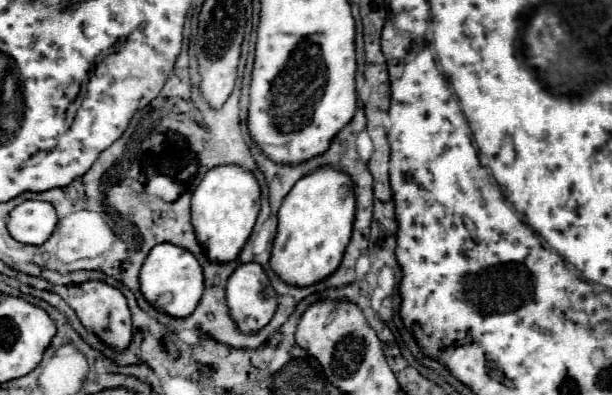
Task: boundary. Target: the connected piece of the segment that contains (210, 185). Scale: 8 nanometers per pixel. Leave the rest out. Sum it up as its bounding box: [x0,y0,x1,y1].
[191,164,259,262]

